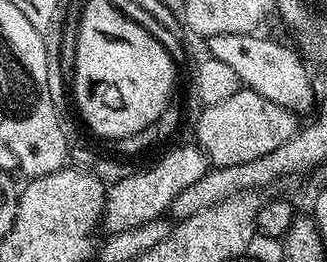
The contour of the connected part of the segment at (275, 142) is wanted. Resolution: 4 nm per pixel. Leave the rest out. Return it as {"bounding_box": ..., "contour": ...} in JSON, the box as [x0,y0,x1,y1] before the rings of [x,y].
{"bounding_box":[194,89,297,167],"contour":[[[246,89],[233,93],[233,97],[217,105],[203,107],[200,112],[199,120],[195,123],[194,142],[217,167],[257,161],[257,157],[265,157],[265,153],[273,153],[273,149],[285,145],[285,141],[289,141],[297,130],[296,112],[273,105],[273,101],[261,97],[261,93]]]}

